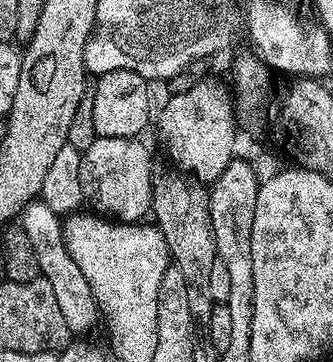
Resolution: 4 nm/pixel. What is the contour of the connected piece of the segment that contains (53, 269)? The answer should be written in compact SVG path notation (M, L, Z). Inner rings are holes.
M40 197L27 203L18 216L18 226L24 230L34 254L38 256L40 278L50 281L50 289L54 289L54 297L58 301L58 310L66 321L69 332L80 337L83 331L92 327L92 322L98 319L98 308L90 293L90 285L86 285L86 277L82 277L82 269L74 265L64 241L64 226L61 216L56 215Z

